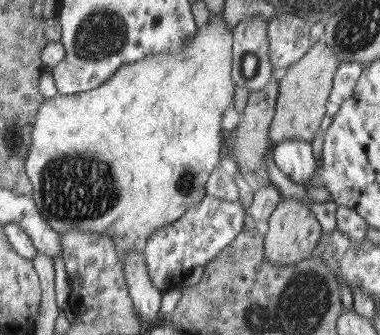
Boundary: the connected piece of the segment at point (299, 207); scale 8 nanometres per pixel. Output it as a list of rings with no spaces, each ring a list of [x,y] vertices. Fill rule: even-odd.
[[[283,199],[273,212],[265,234],[265,257],[271,265],[295,265],[316,255],[322,239],[321,223],[317,221],[311,207],[307,207],[301,199]]]

